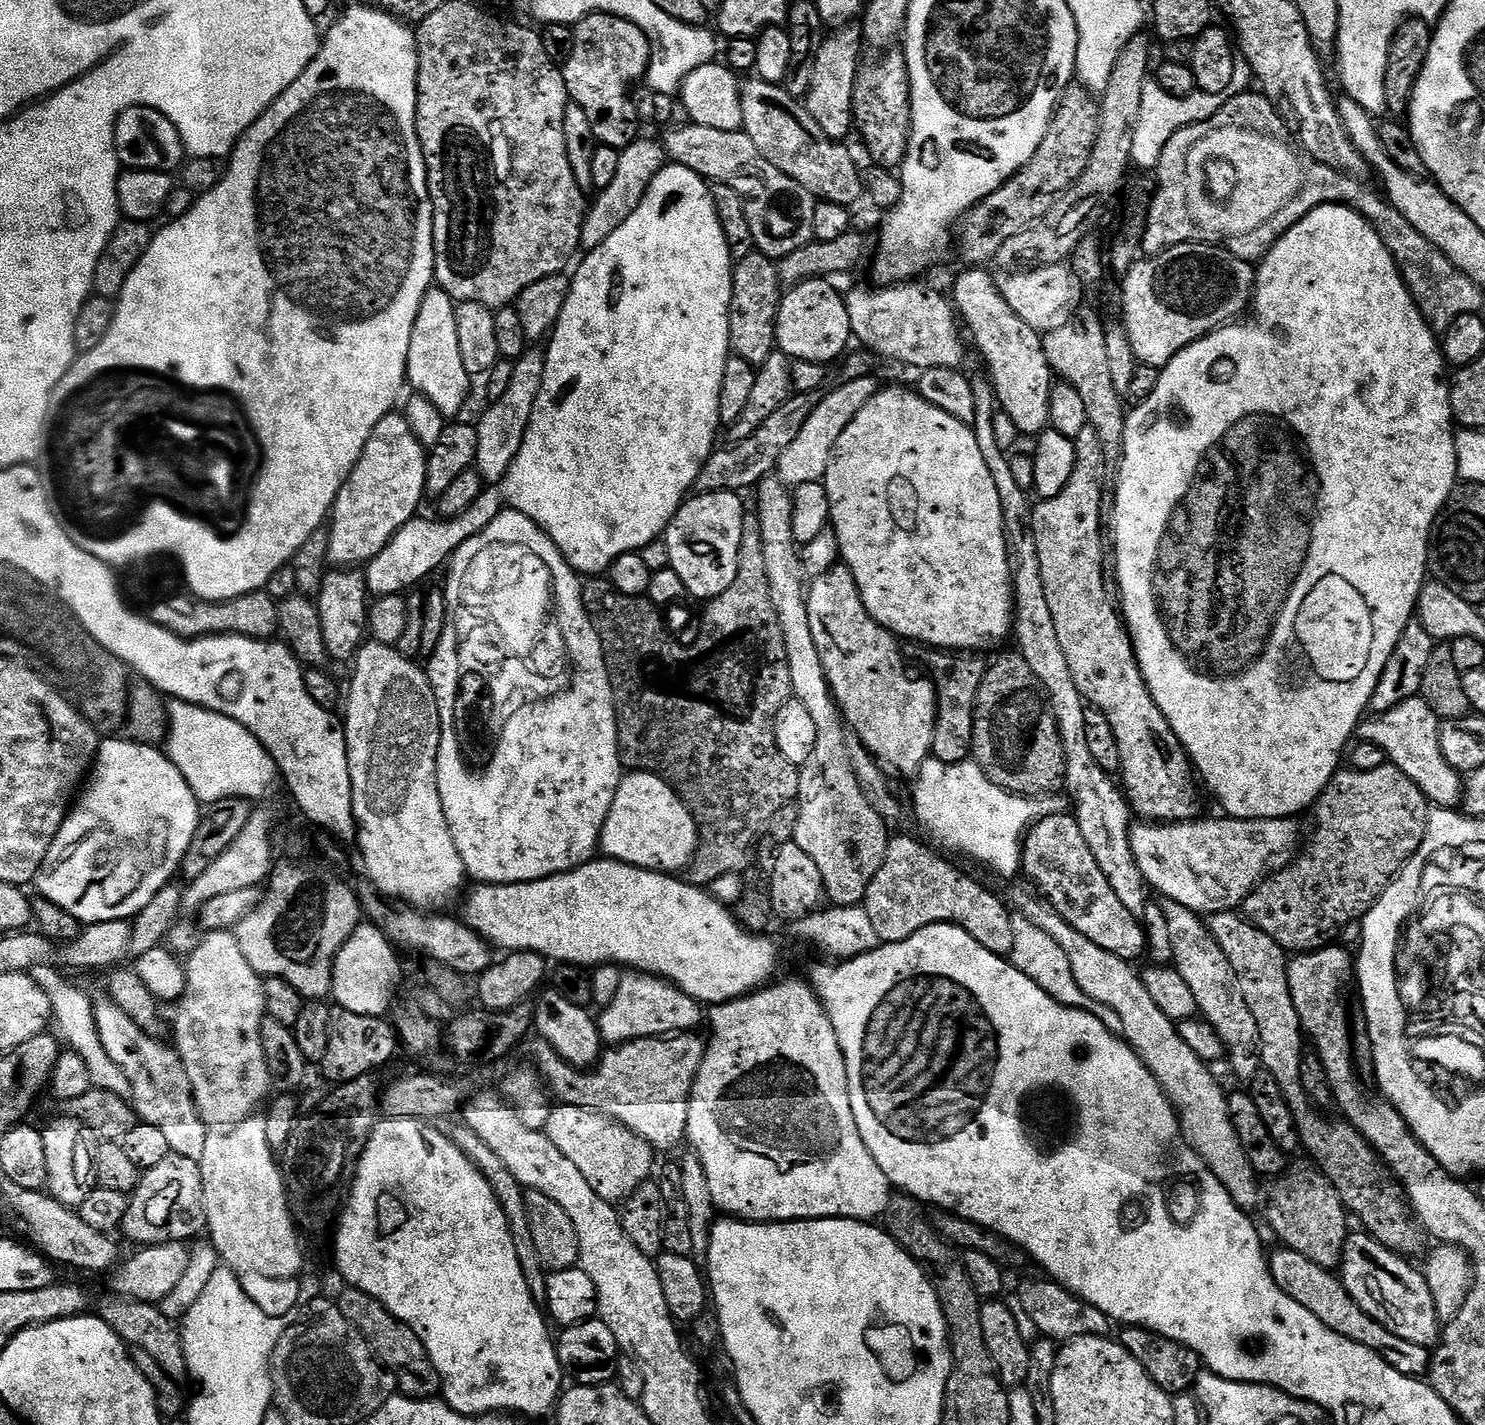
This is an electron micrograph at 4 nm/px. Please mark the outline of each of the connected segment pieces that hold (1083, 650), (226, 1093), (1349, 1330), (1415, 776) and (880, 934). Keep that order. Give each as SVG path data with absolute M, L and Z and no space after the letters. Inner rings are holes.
M1086 427L1074 439L1074 443L1076 461L1070 482L1066 482L1062 494L1049 500L1040 500L1032 510L1040 573L1046 586L1046 603L1050 605L1050 615L1054 618L1058 642L1066 653L1066 662L1070 665L1074 686L1078 686L1085 701L1093 709L1096 707L1104 715L1101 716L1103 723L1108 724L1110 730L1114 730L1114 742L1118 746L1120 759L1118 776L1122 781L1122 791L1129 809L1135 815L1137 812L1140 815L1137 817L1144 822L1178 824L1181 820L1194 820L1201 815L1200 796L1196 793L1198 780L1194 775L1192 762L1188 759L1188 751L1174 734L1170 722L1166 722L1162 710L1158 710L1136 661L1136 652L1132 649L1128 629L1114 600L1112 605L1108 588L1104 585L1104 536L1100 533L1100 507L1104 504L1104 488L1100 485L1100 479L1103 478L1104 472L1106 473L1106 465L1102 442L1098 442L1098 434L1094 434L1092 428Z
M209 931L207 935L187 953L184 993L174 1004L176 1017L170 1020L170 1036L172 1032L176 1039L174 1047L190 1078L201 1120L209 1129L227 1130L265 1103L272 1084L260 1037L260 1024L266 1019L264 980L242 958L242 948L231 931Z
M1283 1246L1277 1248L1276 1253L1273 1255L1271 1253L1267 1257L1268 1269L1272 1272L1274 1282L1278 1282L1280 1289L1286 1294L1290 1294L1290 1298L1294 1298L1294 1302L1306 1306L1306 1310L1310 1310L1310 1314L1314 1314L1314 1318L1318 1318L1326 1327L1334 1330L1334 1334L1342 1334L1342 1338L1350 1338L1354 1342L1358 1342L1358 1346L1366 1346L1377 1352L1385 1362L1394 1366L1394 1370L1398 1370L1398 1374L1420 1378L1429 1371L1429 1349L1414 1346L1414 1342L1406 1342L1402 1338L1398 1338L1398 1334L1390 1334L1390 1330L1386 1330L1386 1326L1382 1326L1377 1320L1370 1318L1370 1314L1366 1314L1358 1306L1358 1302L1354 1302L1354 1298L1350 1298L1350 1294L1340 1283L1340 1277L1335 1271L1310 1262L1310 1258L1306 1258L1306 1254L1298 1254L1293 1248Z
M1419 696L1410 698L1389 712L1379 713L1375 718L1365 719L1358 729L1360 740L1374 742L1382 746L1388 755L1388 763L1402 770L1418 790L1428 799L1429 805L1438 808L1455 809L1462 800L1462 776L1448 765L1446 758L1442 758L1440 746L1439 716L1426 706L1426 702Z
M893 835L889 839L886 858L874 874L862 905L870 914L877 941L881 945L897 944L931 924L956 924L994 955L1011 957L1014 926L1009 905L932 848L912 836Z

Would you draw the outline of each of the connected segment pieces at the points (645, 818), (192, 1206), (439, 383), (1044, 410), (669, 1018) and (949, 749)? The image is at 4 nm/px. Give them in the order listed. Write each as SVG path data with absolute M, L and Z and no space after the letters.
M633 771L621 779L598 845L607 859L635 868L649 868L652 872L680 874L691 864L699 847L700 830L696 819L665 780L649 772Z
M169 1152L158 1166L141 1175L136 1189L130 1194L128 1209L119 1231L136 1246L149 1244L179 1244L192 1242L205 1231L202 1206L202 1170L199 1163L177 1152Z
M433 286L422 298L422 306L414 322L414 334L410 334L407 383L417 393L434 404L445 418L456 418L468 400L470 377L462 366L462 349L458 346L456 304L444 289Z
M972 266L964 271L968 272L962 273L961 276L957 278L956 285L953 286L952 292L950 291L950 296L954 301L954 307L958 313L959 319L962 321L963 327L966 329L970 340L970 335L972 335L972 340L974 343L976 343L976 348L978 351L980 351L981 358L984 359L986 363L988 363L988 368L990 371L992 371L992 373L990 373L990 379L992 381L992 389L996 391L996 403L998 405L999 411L1010 414L1010 418L1013 420L1014 426L1018 426L1018 430L1025 437L1032 435L1032 437L1035 437L1037 434L1045 431L1045 429L1049 427L1049 420L1051 418L1051 392L1054 385L1054 373L1052 371L1052 367L1050 366L1050 362L1046 358L1046 350L1044 349L1044 342L1041 333L1034 331L1034 329L1032 329L1030 326L1026 326L1026 322L1022 322L1022 318L1018 318L1018 314L1014 314L1014 310L1010 310L1010 305L1006 303L1006 298L1002 298L1002 294L1000 293L1000 286L995 275L992 277L990 273L984 272L988 270L985 270L980 266Z
M632 970L622 978L622 984L618 986L618 994L614 994L614 1000L603 1005L601 1012L604 1013L599 1013L600 1038L605 1045L615 1046L627 1044L629 1040L641 1040L647 1036L670 1036L690 1032L699 1029L700 1011L702 1011L700 1001L690 998L676 985L668 983L661 977Z
M915 642L905 643L902 651L909 661L917 660L922 667L932 668L930 679L936 686L936 725L932 756L943 764L965 763L972 755L976 695L982 686L986 664L976 654L955 650L929 650L925 645Z

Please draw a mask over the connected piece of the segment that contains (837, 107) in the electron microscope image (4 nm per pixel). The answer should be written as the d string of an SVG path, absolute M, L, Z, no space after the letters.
M849 22L843 26L837 27L833 34L825 35L822 46L818 50L818 58L814 62L814 82L810 82L810 90L806 97L806 107L810 118L814 118L814 122L818 122L818 126L822 126L822 134L826 134L832 140L841 142L847 141L848 135L853 135L854 121L856 115L852 109L854 102L854 86L856 85L856 75L862 67L862 59L860 60L860 48L862 49L862 28L859 23Z

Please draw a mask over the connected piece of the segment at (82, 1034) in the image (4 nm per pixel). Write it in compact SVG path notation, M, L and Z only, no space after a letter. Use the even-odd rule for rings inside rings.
M40 964L37 968L32 969L30 975L46 989L52 1003L52 1020L60 1027L59 1035L62 1037L63 1043L71 1051L77 1052L82 1058L82 1062L86 1062L86 1070L90 1070L93 1085L102 1092L112 1092L121 1098L131 1097L132 1091L126 1074L122 1074L122 1070L117 1064L110 1062L110 1054L106 1054L106 1050L100 1042L89 993L79 992L74 985L67 984L48 964Z

